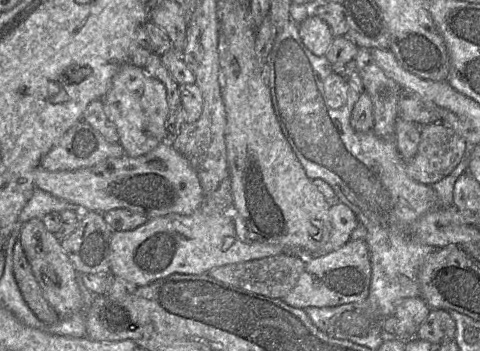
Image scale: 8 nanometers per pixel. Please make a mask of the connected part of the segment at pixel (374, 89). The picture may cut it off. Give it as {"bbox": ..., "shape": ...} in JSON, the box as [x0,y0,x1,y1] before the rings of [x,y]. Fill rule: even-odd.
{"bbox":[354,48,402,138],"shape":[[[359,48],[354,60],[364,84],[364,91],[373,103],[373,133],[382,138],[395,136],[398,100],[402,88],[375,63],[370,50]]]}

